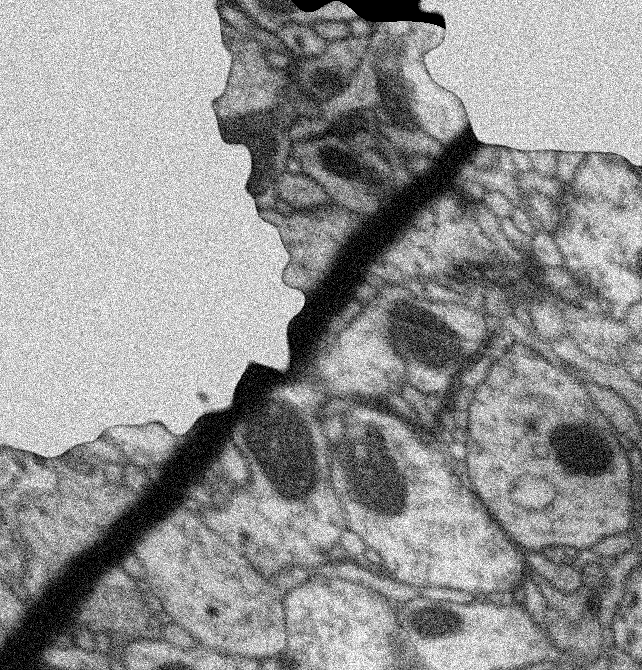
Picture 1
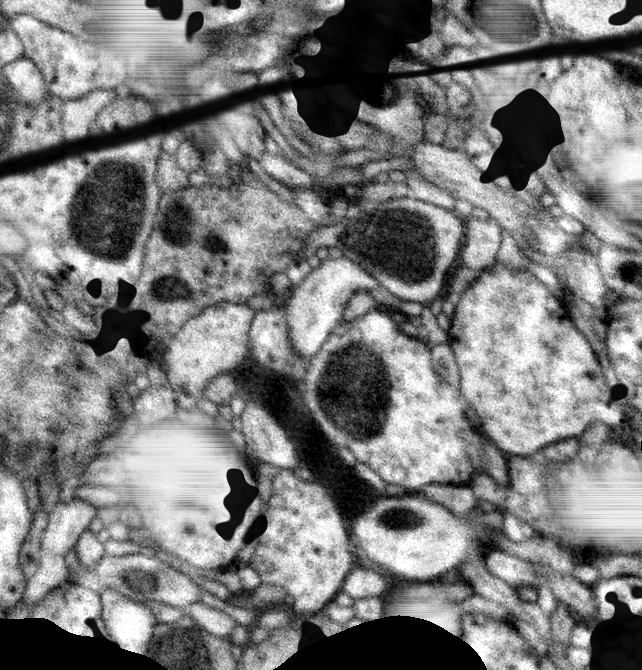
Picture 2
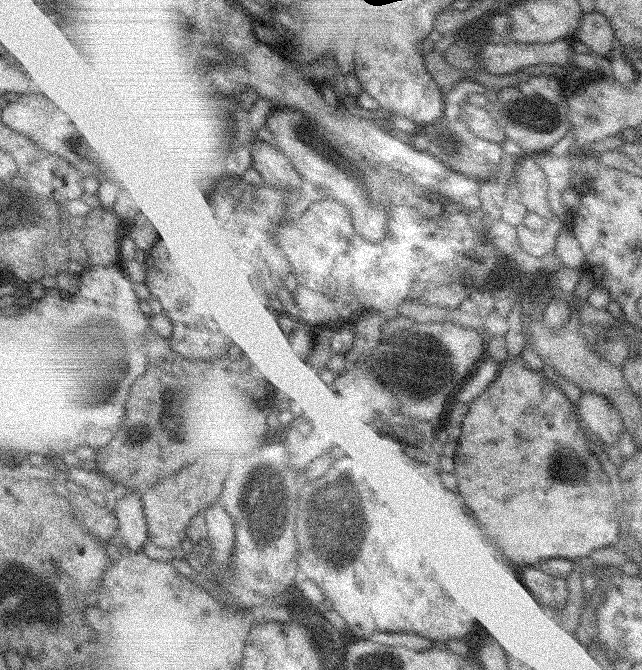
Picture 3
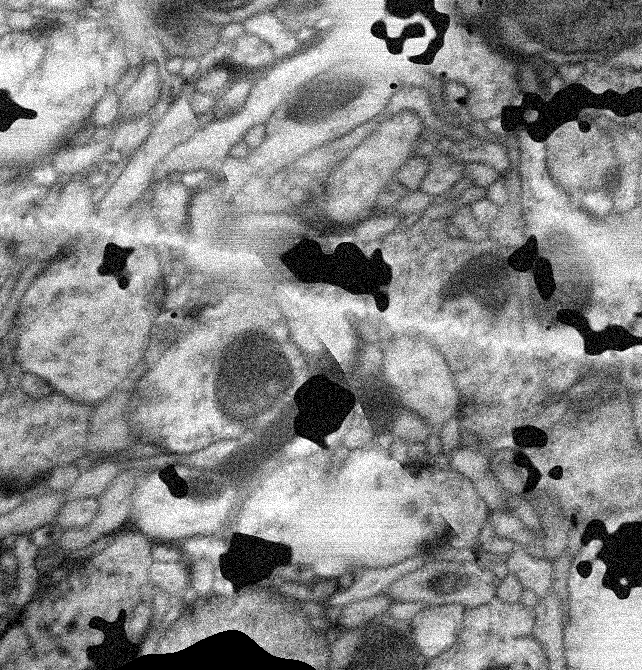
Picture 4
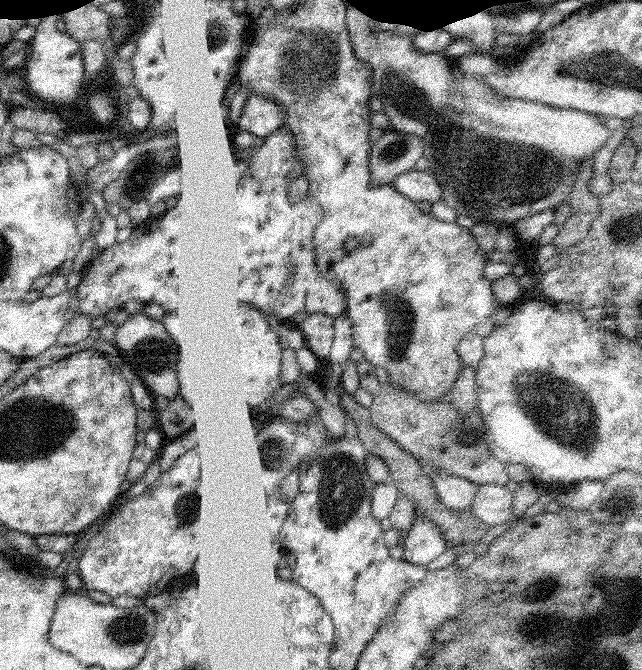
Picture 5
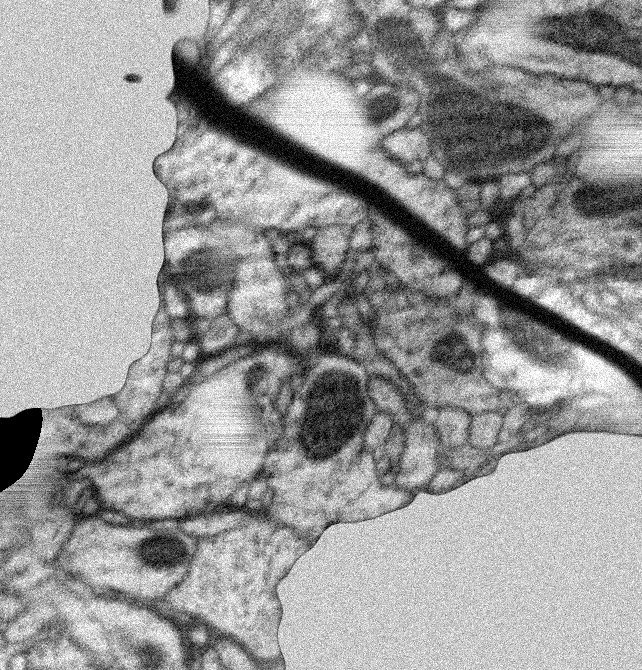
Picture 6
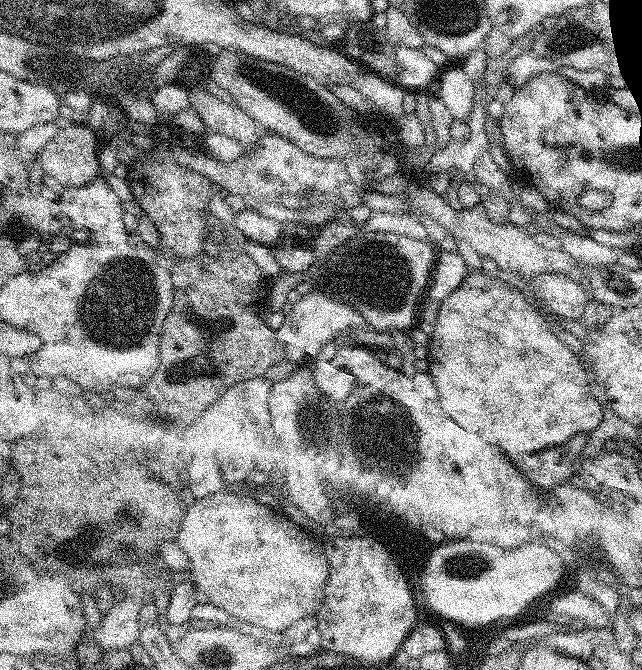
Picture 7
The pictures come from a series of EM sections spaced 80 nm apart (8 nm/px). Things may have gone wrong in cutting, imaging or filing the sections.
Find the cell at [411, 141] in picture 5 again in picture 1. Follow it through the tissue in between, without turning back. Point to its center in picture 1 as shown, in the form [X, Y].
[350, 180]

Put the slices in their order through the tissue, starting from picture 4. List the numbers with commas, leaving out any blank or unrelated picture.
4, 2, 7, 3, 1, 6, 5

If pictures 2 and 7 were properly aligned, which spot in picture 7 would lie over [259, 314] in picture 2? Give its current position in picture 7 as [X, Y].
[278, 383]

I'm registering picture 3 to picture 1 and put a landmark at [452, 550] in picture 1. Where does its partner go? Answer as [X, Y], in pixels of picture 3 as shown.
[405, 594]

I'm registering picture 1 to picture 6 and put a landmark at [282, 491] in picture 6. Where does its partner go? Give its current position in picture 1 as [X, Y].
[329, 538]

